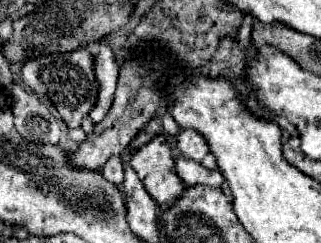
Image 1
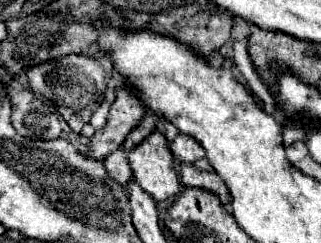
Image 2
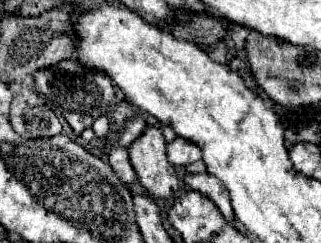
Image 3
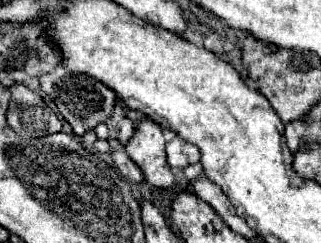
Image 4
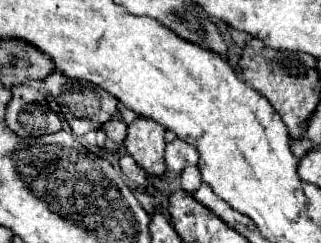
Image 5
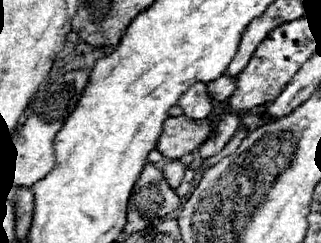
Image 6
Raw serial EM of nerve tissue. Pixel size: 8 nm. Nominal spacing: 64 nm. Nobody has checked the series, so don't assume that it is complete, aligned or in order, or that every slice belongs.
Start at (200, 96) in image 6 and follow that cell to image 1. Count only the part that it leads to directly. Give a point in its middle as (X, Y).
(191, 145)

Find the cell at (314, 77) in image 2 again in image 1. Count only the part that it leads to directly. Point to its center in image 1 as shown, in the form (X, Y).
(313, 54)

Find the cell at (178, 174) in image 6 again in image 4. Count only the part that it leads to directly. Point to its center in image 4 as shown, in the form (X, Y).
(126, 128)

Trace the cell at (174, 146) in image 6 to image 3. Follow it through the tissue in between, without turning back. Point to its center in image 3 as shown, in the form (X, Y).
(156, 173)

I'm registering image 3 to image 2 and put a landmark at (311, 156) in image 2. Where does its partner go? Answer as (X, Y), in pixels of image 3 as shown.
(311, 156)

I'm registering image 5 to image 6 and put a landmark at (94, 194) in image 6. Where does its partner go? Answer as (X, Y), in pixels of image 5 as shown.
(93, 50)

